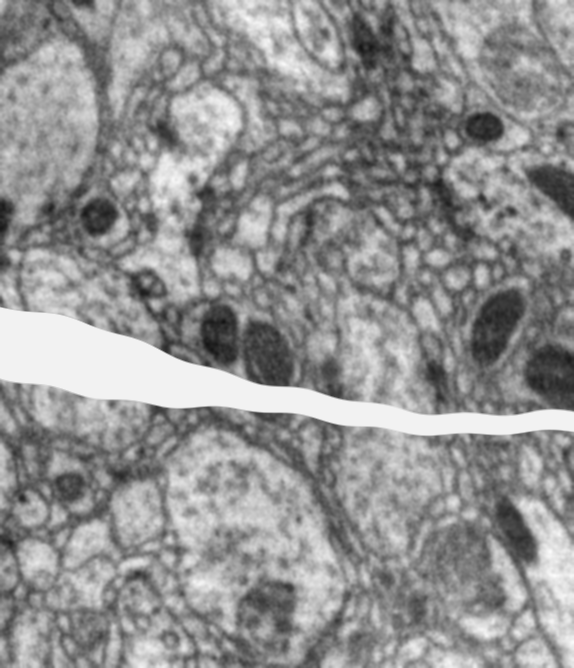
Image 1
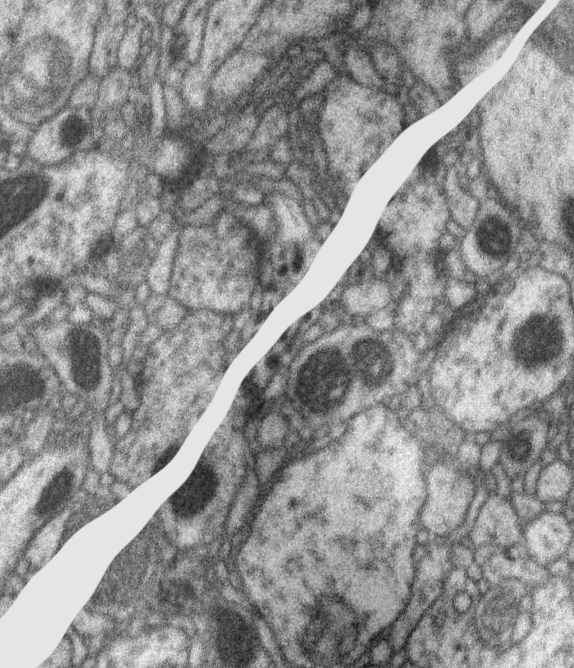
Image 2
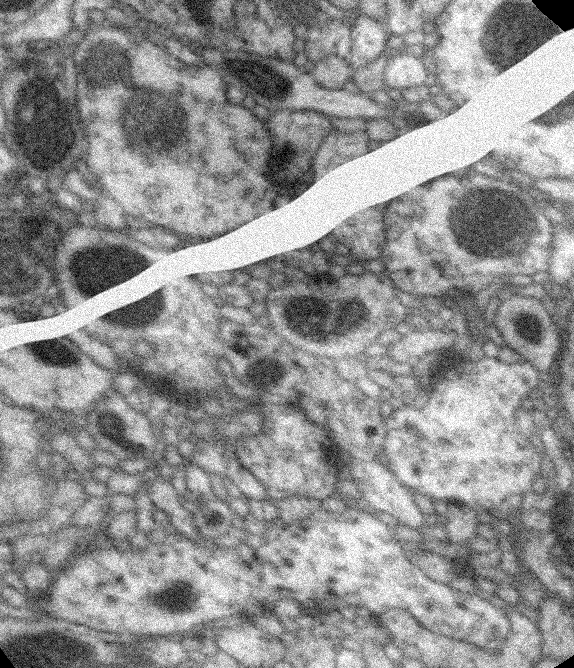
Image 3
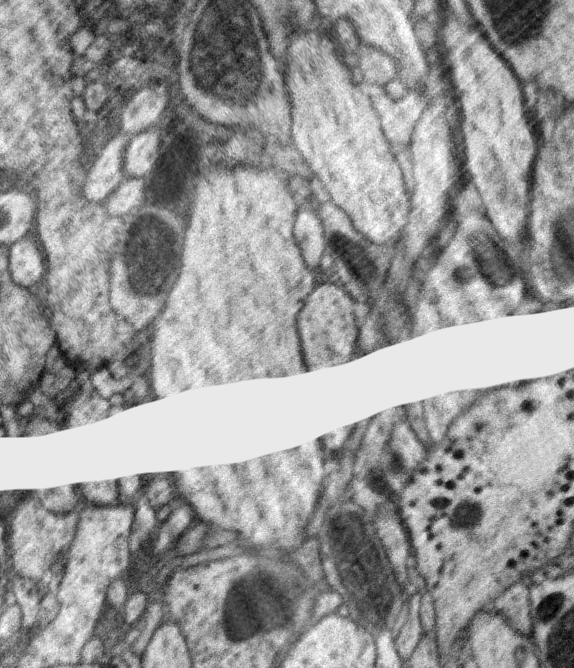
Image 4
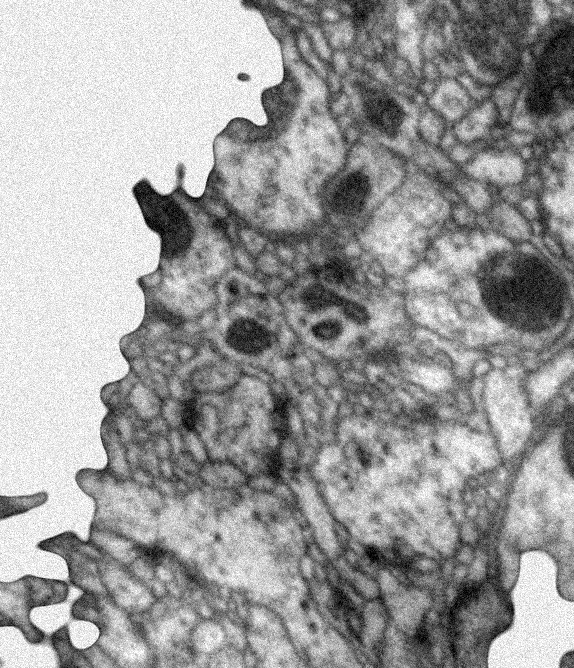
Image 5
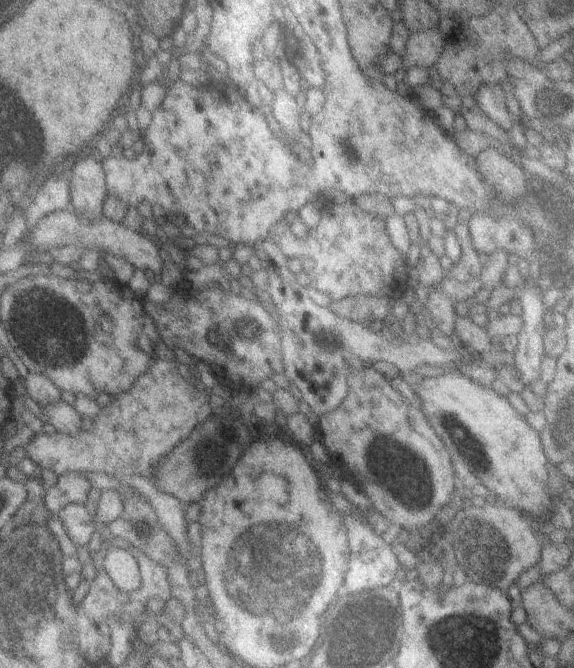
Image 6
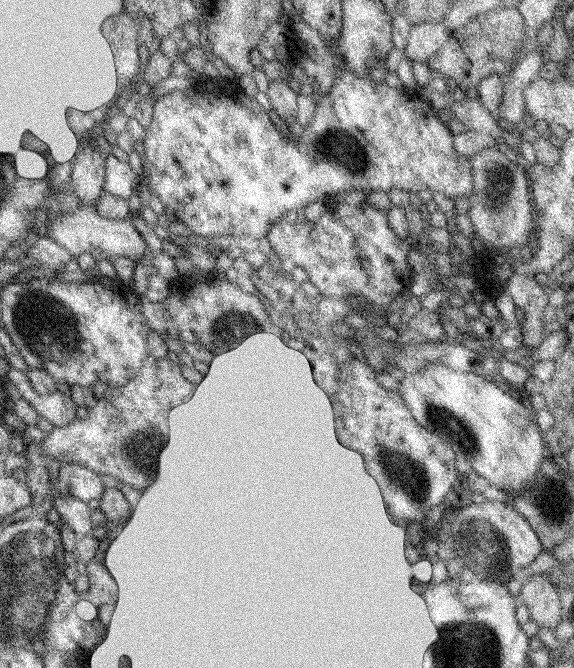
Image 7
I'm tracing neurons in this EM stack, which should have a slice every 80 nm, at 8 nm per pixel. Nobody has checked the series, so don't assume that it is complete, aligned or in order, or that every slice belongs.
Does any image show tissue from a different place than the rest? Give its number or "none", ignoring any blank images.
4

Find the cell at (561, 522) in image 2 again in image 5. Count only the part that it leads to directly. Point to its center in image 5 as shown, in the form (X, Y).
(479, 123)

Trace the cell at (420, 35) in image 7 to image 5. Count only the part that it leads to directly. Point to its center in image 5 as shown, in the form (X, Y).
(209, 636)

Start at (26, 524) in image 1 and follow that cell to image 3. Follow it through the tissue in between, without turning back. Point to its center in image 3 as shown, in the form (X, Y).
(403, 72)

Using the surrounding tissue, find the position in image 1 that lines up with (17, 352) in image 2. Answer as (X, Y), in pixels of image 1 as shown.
(550, 327)

